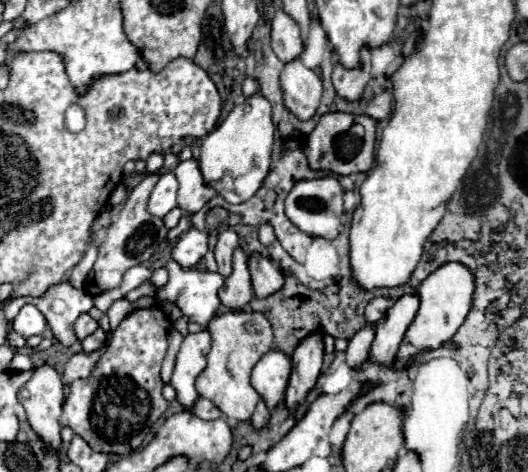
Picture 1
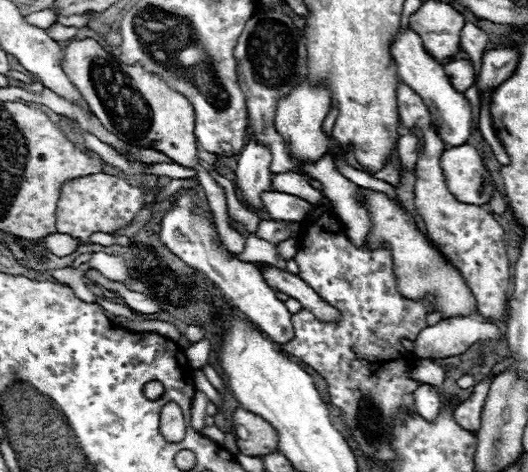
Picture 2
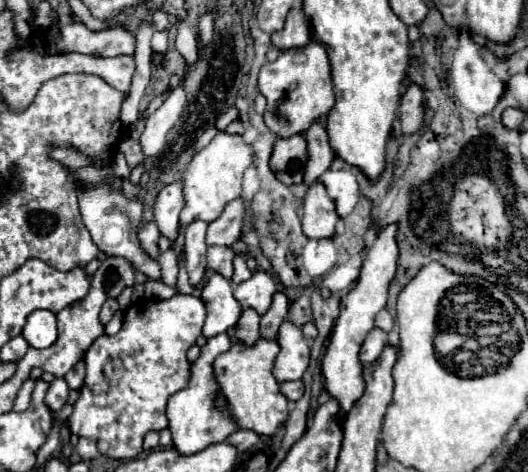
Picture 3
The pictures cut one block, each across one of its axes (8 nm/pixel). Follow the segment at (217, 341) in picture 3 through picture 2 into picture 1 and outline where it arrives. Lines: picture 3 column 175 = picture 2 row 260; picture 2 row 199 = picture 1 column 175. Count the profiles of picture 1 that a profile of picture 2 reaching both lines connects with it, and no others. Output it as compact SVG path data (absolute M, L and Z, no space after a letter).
M208 330L188 334L182 342L182 348L178 350L170 384L176 388L178 392L176 398L186 410L190 410L194 400L198 398L194 382L196 382L196 376L206 368L206 354L210 350L210 340L212 338Z

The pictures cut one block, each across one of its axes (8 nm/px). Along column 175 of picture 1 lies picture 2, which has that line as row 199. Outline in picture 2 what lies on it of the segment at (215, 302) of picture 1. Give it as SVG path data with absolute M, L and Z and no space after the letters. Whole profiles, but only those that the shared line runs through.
M264 192L262 204L274 220L286 220L286 222L300 222L312 208L310 202L280 192Z

